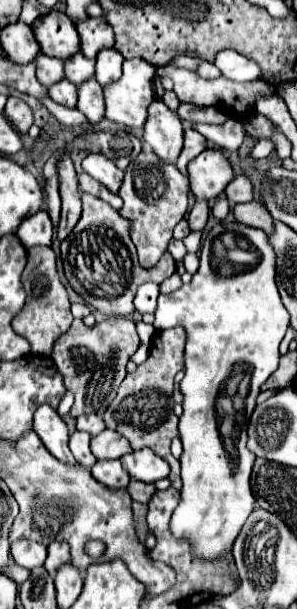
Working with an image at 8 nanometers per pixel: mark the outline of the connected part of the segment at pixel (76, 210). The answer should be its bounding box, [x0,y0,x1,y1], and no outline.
[57,155,81,241]

